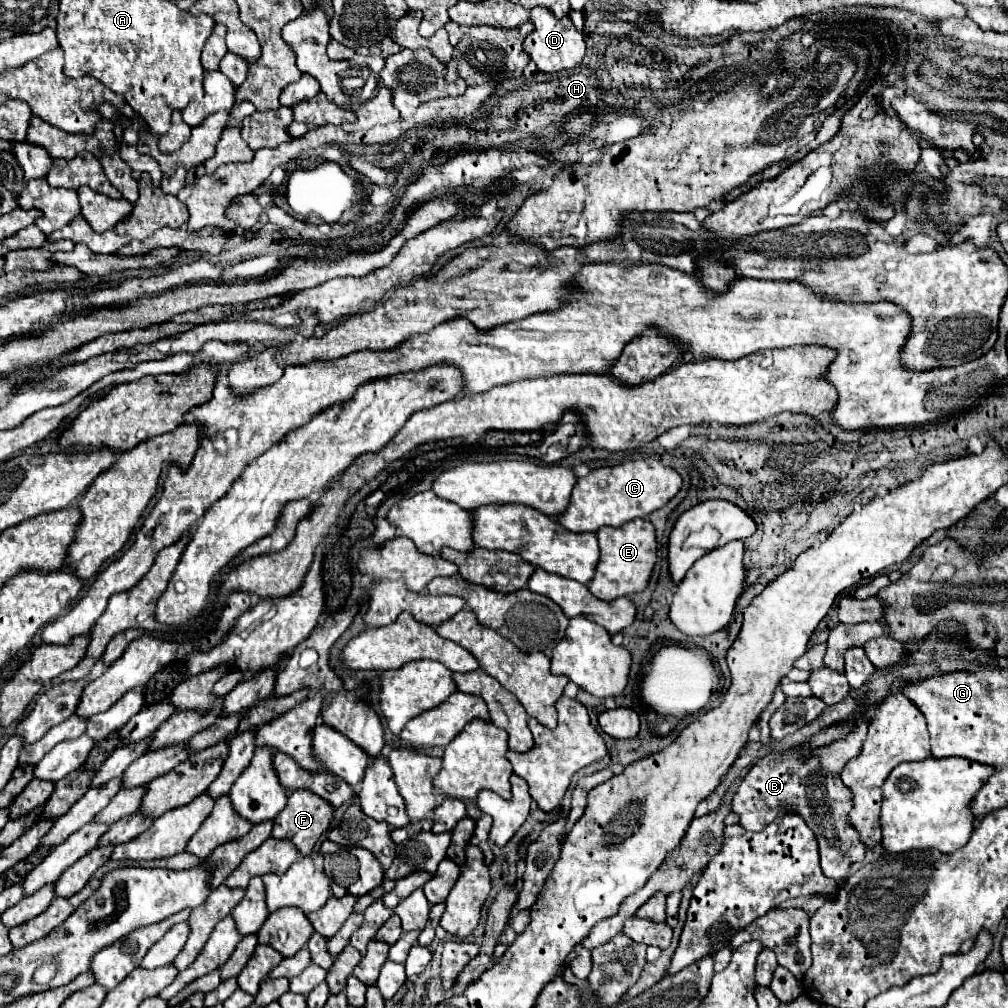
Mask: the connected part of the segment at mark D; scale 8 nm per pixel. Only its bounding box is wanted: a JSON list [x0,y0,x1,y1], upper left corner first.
[524,7,586,73]

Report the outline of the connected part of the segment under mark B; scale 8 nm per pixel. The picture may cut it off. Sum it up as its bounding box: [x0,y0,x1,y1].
[732,703,868,881]

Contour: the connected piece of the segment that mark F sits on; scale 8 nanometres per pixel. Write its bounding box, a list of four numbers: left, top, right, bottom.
[272,789,334,855]

